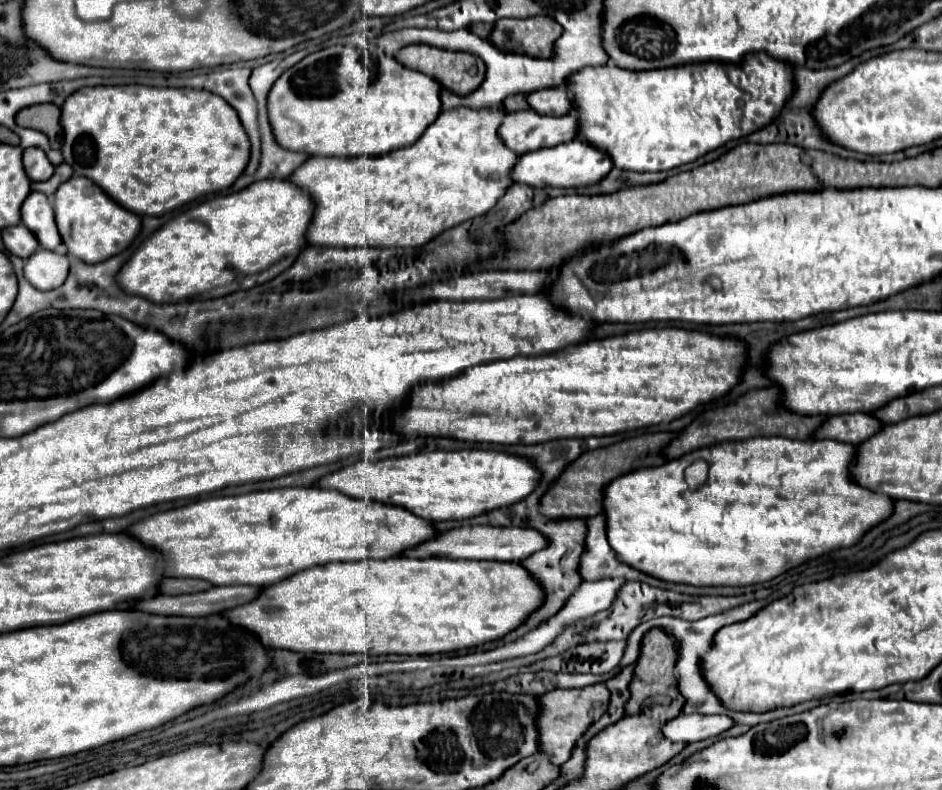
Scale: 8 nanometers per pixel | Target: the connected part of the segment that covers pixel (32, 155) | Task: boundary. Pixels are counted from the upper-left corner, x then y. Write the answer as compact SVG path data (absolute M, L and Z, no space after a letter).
M37 147L25 149L23 165L25 165L27 175L29 175L31 181L47 181L55 171L55 167L45 157L45 153L41 149L37 149Z

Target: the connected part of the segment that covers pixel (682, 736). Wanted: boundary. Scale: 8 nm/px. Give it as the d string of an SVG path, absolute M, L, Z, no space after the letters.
M679 715L669 721L663 729L663 735L671 741L701 741L707 737L715 737L727 729L731 729L735 721L727 715Z

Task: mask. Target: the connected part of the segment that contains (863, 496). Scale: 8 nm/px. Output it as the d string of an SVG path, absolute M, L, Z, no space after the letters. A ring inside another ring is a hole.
M755 437L751 441L725 441L685 453L659 467L631 471L611 481L603 491L607 541L621 563L669 583L739 587L769 581L823 553L855 545L871 527L893 513L889 497L869 493L849 479L853 457L855 447L839 441ZM697 459L709 463L709 477L699 489L689 489L683 471Z

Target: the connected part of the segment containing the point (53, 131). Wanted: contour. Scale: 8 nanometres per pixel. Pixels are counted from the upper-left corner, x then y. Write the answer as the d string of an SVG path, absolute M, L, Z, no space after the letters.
M31 105L31 107L21 109L15 115L15 121L21 127L37 129L45 133L51 141L57 141L63 135L59 117L61 117L61 109L57 105Z

